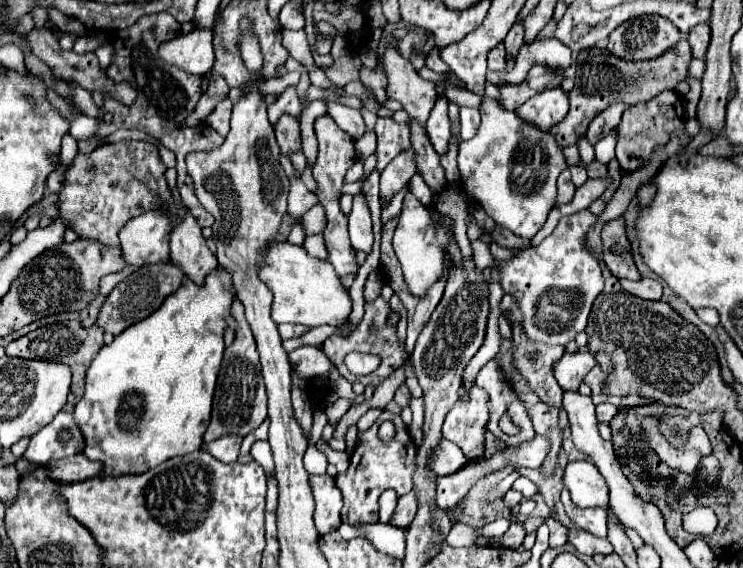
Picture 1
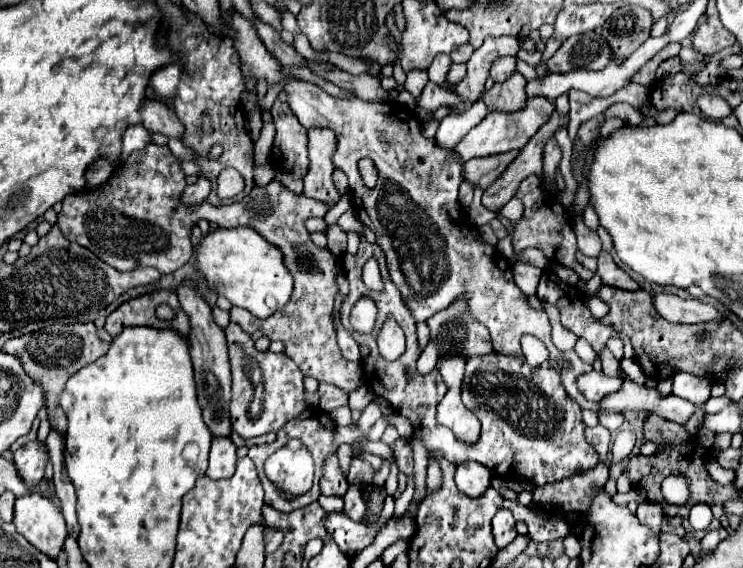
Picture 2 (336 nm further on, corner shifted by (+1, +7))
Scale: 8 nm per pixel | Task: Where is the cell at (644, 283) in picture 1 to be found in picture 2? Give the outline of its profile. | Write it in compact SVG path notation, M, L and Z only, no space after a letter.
M656 295L654 307L658 315L662 315L666 321L672 323L704 323L704 321L724 321L724 315L706 303L700 303L698 299L680 299L676 295Z

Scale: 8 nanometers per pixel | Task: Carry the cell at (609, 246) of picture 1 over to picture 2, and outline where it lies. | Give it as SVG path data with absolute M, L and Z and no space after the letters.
M602 251L598 255L598 269L596 273L602 277L602 283L604 285L610 285L610 287L616 287L616 289L624 289L624 291L636 291L640 289L640 285L628 275L624 273L612 259L610 253Z

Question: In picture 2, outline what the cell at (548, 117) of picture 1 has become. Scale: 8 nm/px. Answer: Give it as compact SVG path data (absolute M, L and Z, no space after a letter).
M530 97L526 103L526 109L516 111L516 113L492 111L460 143L456 143L452 147L452 153L460 159L460 163L466 163L468 159L476 159L476 157L498 155L498 153L506 153L506 151L514 151L514 149L520 151L528 143L528 139L538 131L538 127L550 119L552 113L554 113L554 105L544 97Z

